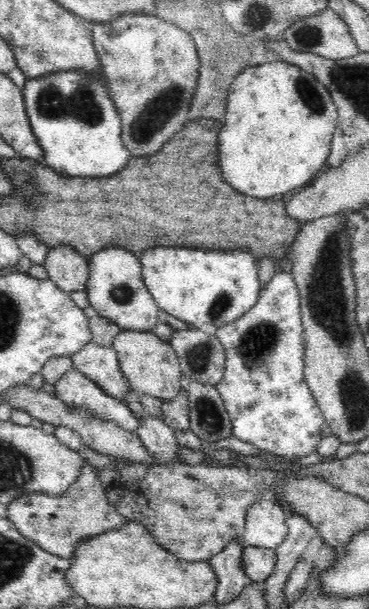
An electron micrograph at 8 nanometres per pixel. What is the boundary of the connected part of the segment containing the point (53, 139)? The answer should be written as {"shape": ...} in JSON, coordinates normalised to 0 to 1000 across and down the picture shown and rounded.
{"shape":[[[171,115],[76,128],[60,148],[89,220],[117,243],[117,269],[182,291],[290,291],[344,271],[352,250],[331,232],[328,192],[282,122]]]}

